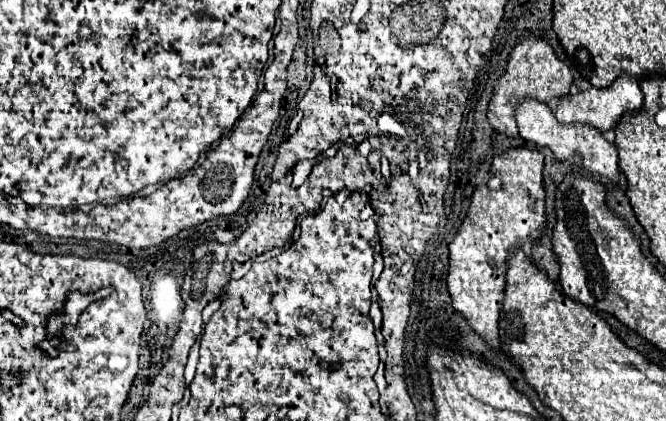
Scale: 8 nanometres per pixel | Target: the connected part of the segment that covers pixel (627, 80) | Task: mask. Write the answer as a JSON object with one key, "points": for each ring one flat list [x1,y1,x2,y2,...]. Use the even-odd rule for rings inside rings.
{"points":[[621,74,619,78,615,78,615,82,607,88,595,88,589,86,585,90,579,90,577,94,567,94,563,98,557,100,557,110,555,116,561,122,589,122,595,128,599,128,603,134,615,128,615,122,627,114,627,112,635,112,639,110,643,104,643,92,639,88,639,80,631,74]]}

